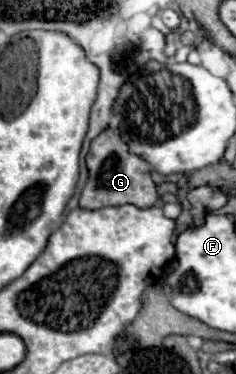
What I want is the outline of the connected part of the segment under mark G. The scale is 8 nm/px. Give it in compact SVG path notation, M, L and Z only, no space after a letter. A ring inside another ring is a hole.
M106 130L98 138L94 138L90 146L90 154L86 156L88 164L88 182L80 196L80 208L102 208L102 206L120 206L120 204L134 204L138 208L154 206L160 198L156 186L150 178L150 166L140 158L128 152L128 146L120 140L118 130Z

